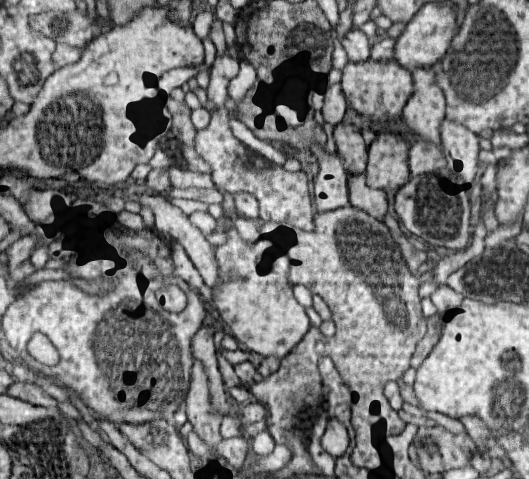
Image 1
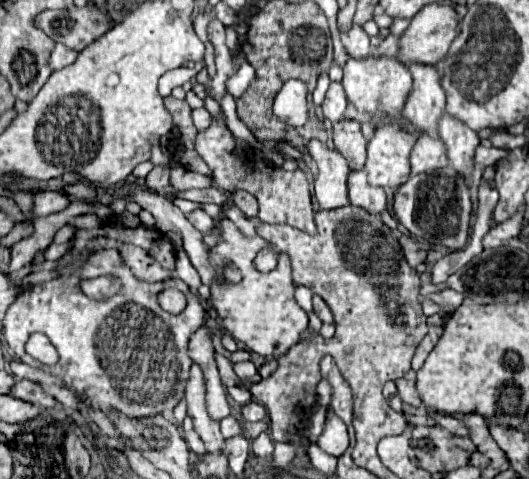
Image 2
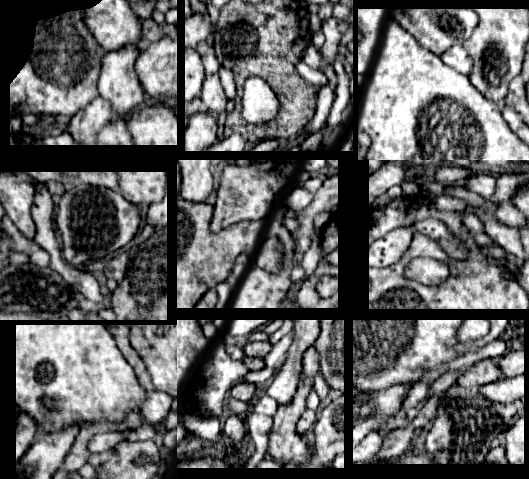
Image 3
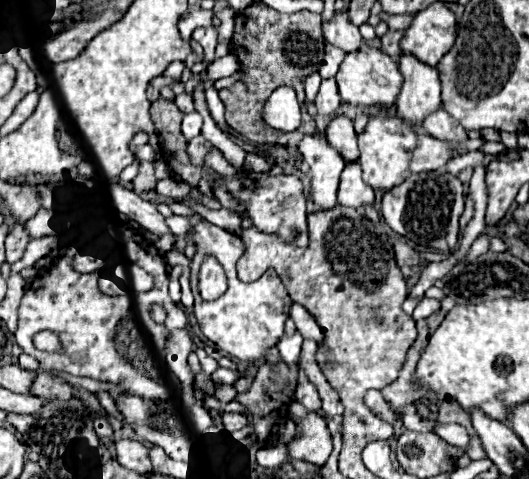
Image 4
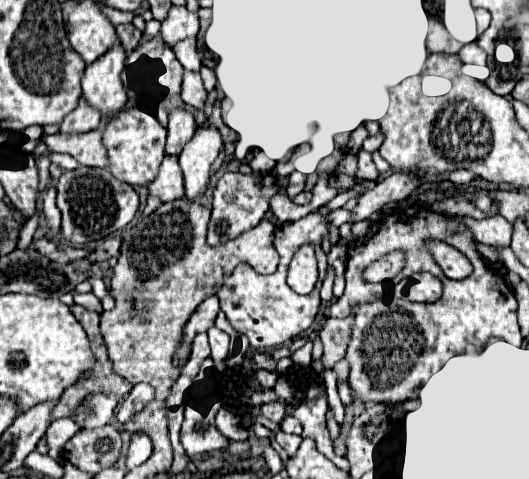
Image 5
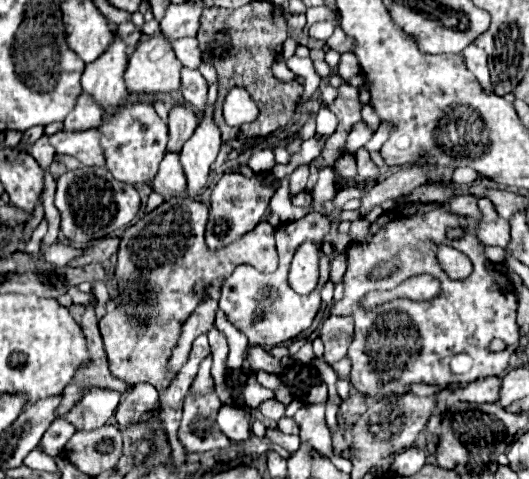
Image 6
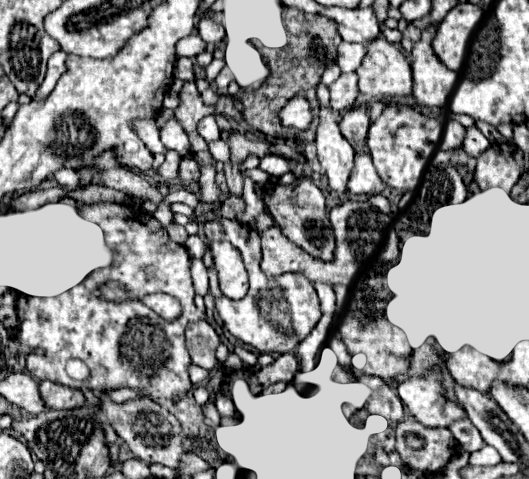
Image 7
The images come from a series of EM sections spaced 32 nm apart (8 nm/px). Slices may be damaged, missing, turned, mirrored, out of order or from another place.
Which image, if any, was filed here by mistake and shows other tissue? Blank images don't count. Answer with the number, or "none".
none

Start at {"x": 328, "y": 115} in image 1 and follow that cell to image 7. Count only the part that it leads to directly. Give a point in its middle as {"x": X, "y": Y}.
{"x": 343, "y": 91}

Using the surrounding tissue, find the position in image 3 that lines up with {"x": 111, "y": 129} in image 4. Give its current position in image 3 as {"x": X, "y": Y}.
{"x": 388, "y": 123}

